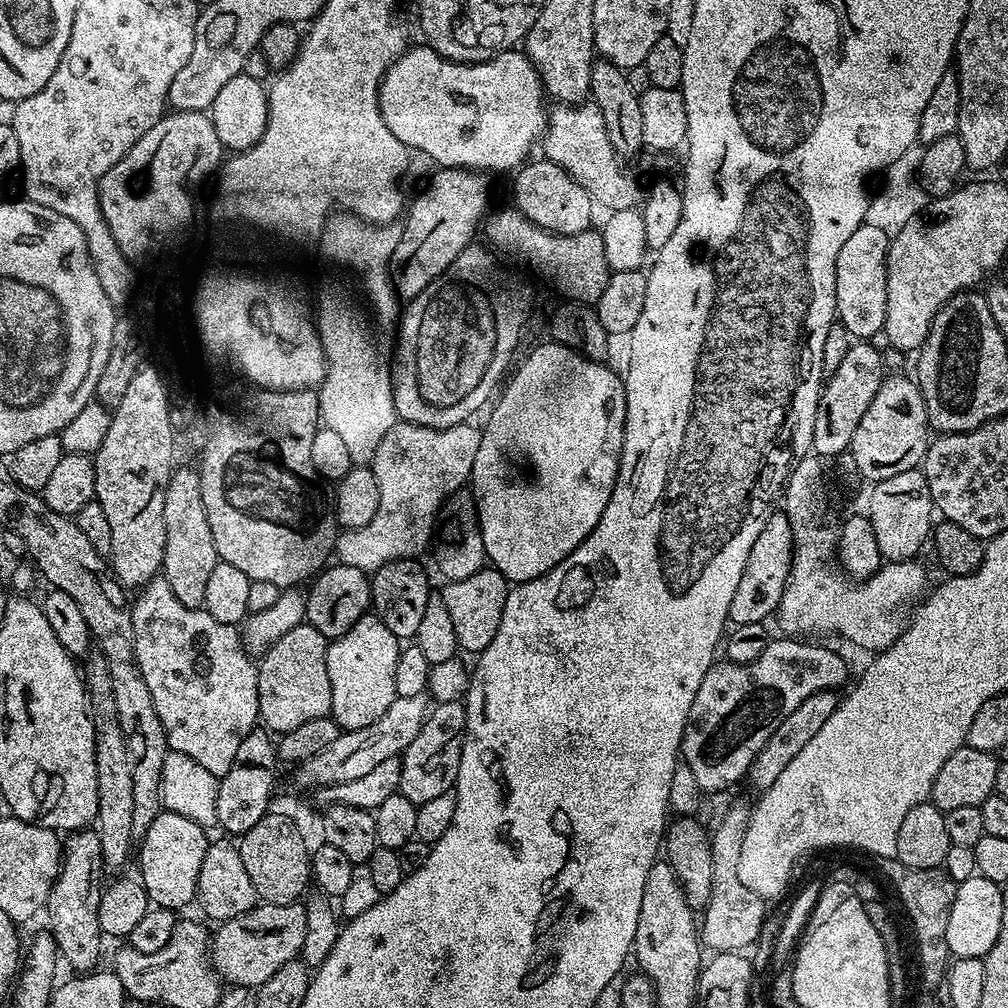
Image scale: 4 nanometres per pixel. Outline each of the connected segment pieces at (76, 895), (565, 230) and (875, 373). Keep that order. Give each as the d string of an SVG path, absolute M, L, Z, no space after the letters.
M95 830L71 833L62 848L60 873L48 895L47 931L53 936L59 959L69 964L76 974L87 974L97 967L100 960L102 933L98 926L98 902L102 891L100 875L105 875L102 846Z
M543 158L536 159L525 163L515 173L517 176L512 184L511 203L522 215L530 218L530 222L557 236L589 231L593 227L594 211L590 194L586 194L586 190L582 190L582 186L578 186L578 182L574 182L574 178L570 178L570 174L566 174L566 170L562 170L560 164Z
M854 342L850 350L846 350L846 358L823 381L820 389L820 401L814 418L814 434L811 451L821 458L839 458L851 449L854 430L858 430L858 422L862 422L862 414L870 402L874 402L874 394L878 394L878 386L886 378L884 352L875 348L872 342Z

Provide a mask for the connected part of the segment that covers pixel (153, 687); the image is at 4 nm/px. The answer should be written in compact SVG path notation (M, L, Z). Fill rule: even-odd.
M162 574L156 575L150 583L145 584L135 593L131 606L132 621L134 622L134 654L138 666L142 670L142 678L146 678L146 686L150 686L150 698L154 698L154 710L166 730L169 749L178 754L186 754L186 758L194 758L194 762L198 762L198 766L206 766L206 770L210 770L210 774L214 774L218 778L225 776L230 770L230 762L234 762L234 754L238 754L238 745L242 743L242 738L246 738L246 734L250 734L260 720L257 661L246 651L237 625L218 622L218 618L210 618L210 614L203 608L182 606L182 602L178 602L178 598L174 598L174 590L170 590L170 582L166 582L166 578Z

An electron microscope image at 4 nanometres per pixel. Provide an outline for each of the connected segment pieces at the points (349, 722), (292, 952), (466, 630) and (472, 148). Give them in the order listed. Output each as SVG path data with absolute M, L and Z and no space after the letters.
M365 614L346 630L346 634L335 637L326 650L326 674L330 674L330 694L332 695L331 717L341 730L362 730L370 722L378 722L390 702L396 700L394 690L394 670L398 667L401 641L375 614Z
M257 903L246 914L223 921L210 944L213 965L229 985L258 989L286 962L297 959L306 939L304 904Z
M485 566L478 569L470 578L450 580L443 585L442 595L446 602L446 610L454 625L454 634L458 634L458 642L463 651L479 654L494 642L494 634L498 634L498 626L502 626L502 610L506 610L506 598L510 582L497 568Z
M421 46L409 47L401 54L397 60L388 68L384 80L380 83L380 109L382 116L386 118L386 124L390 126L394 136L398 138L413 153L421 152L424 156L429 156L433 160L433 165L441 168L475 168L476 171L485 174L492 172L508 172L519 169L533 155L532 147L537 147L538 141L543 137L545 127L548 123L548 112L544 108L546 93L544 85L540 83L540 75L536 72L536 67L532 65L527 55L520 50L509 50L490 58L481 64L455 64L454 61L440 56L433 48Z

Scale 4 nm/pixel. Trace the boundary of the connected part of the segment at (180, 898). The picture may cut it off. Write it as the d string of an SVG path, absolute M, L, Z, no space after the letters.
M161 810L158 818L150 822L150 830L146 830L138 844L138 876L148 892L149 901L155 907L180 910L183 904L188 904L191 900L193 903L197 899L198 870L202 870L202 858L210 843L208 835L198 822L167 810Z

